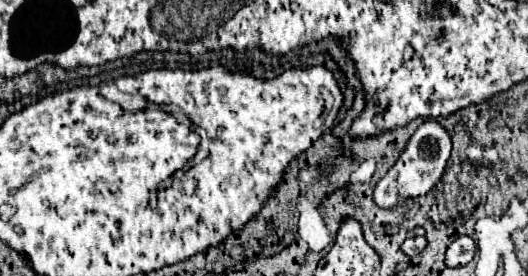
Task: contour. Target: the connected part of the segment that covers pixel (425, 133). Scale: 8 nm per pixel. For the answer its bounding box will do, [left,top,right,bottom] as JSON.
[374,120,452,208]

